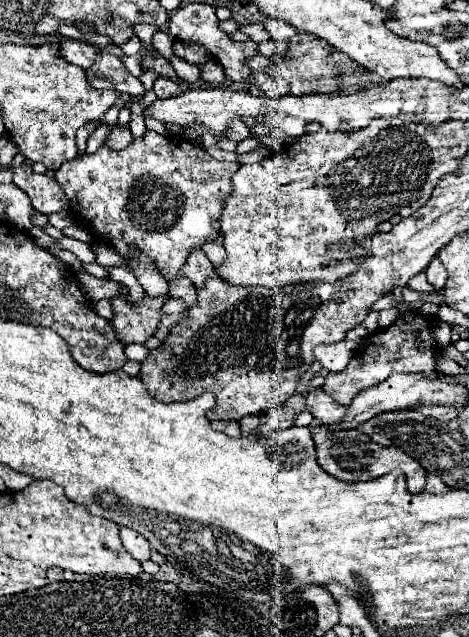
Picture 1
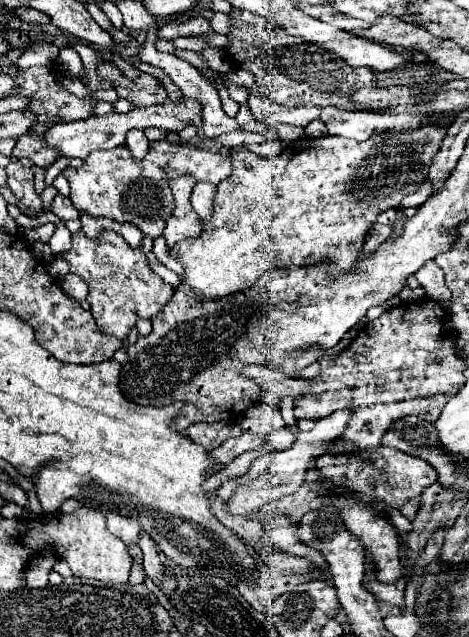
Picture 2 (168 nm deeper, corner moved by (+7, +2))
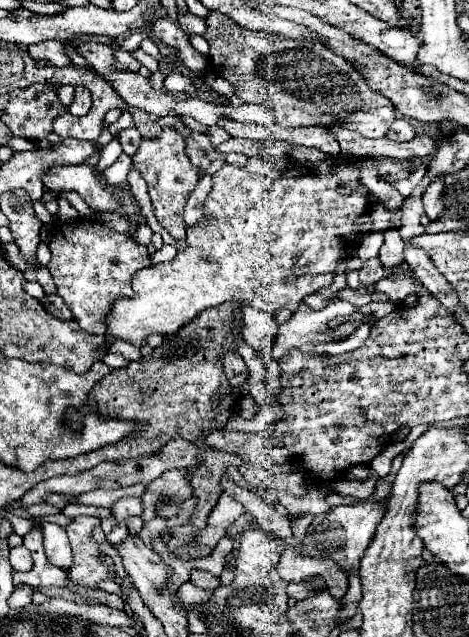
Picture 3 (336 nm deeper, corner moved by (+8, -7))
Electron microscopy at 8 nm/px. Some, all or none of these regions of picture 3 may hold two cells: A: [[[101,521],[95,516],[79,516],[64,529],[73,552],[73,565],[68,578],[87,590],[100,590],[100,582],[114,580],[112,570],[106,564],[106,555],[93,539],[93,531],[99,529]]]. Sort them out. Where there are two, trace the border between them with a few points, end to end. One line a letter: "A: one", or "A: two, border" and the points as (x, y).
A: one

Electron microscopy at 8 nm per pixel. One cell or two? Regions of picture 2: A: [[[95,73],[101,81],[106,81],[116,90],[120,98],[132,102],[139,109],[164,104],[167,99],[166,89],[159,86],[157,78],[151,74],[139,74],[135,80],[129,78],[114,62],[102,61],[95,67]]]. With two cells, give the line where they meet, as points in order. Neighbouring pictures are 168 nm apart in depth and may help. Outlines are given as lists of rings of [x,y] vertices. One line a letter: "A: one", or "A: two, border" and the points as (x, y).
A: one

